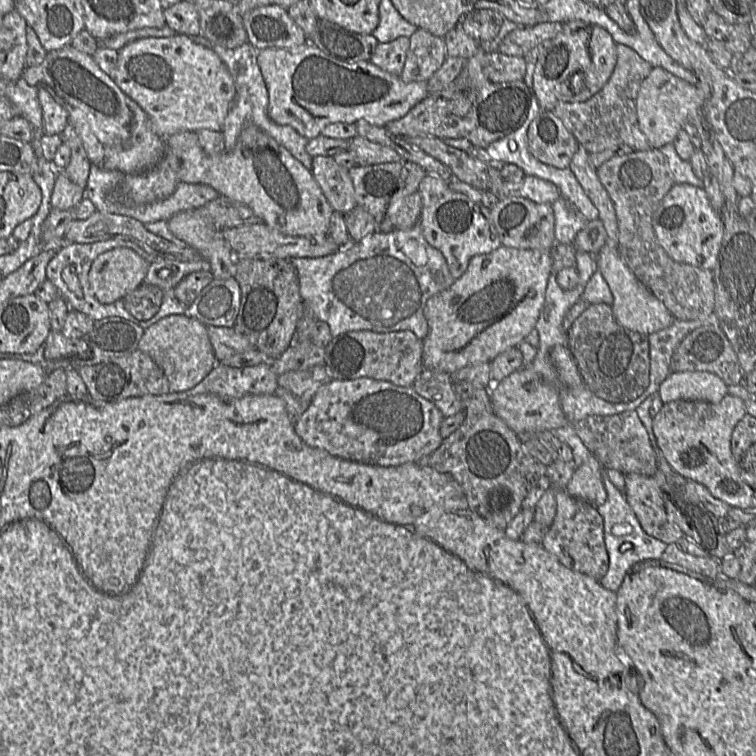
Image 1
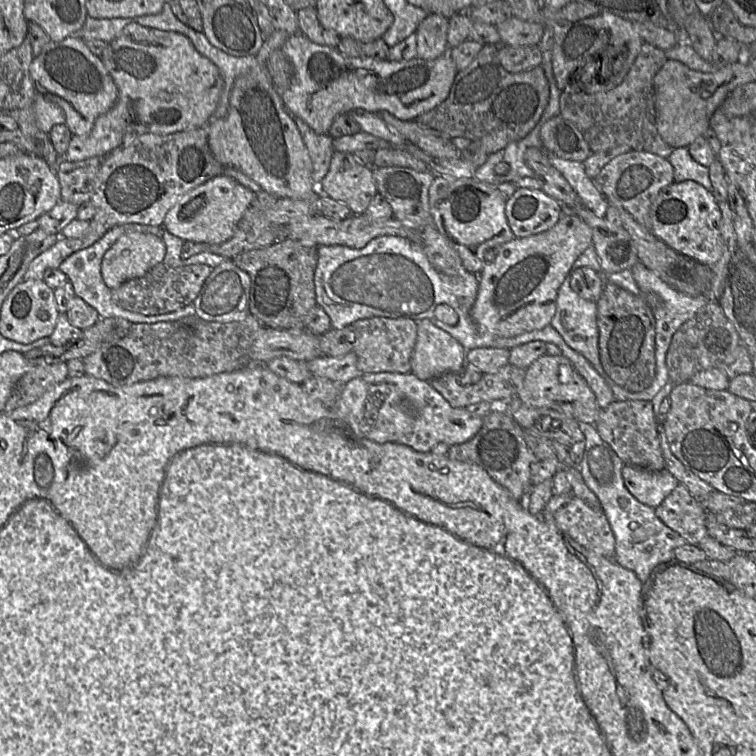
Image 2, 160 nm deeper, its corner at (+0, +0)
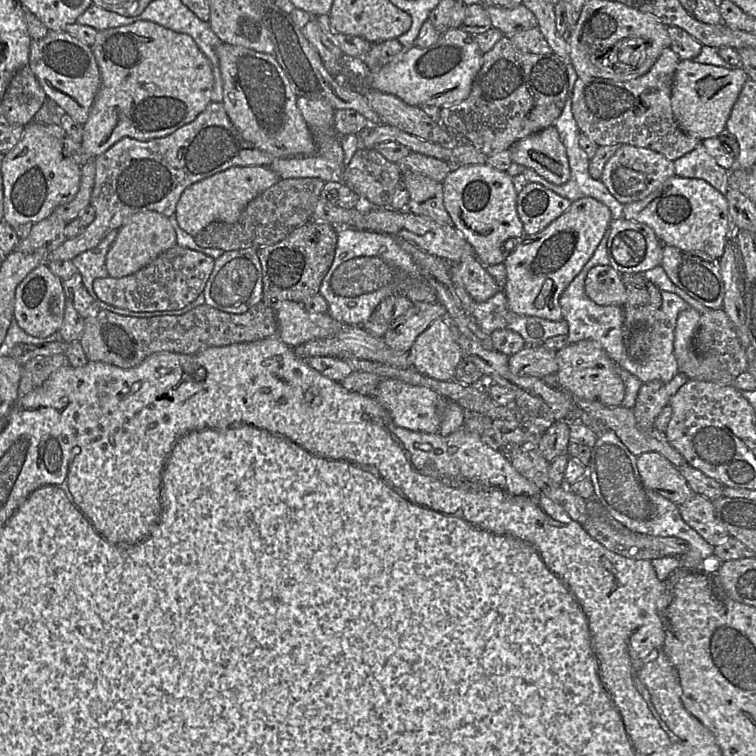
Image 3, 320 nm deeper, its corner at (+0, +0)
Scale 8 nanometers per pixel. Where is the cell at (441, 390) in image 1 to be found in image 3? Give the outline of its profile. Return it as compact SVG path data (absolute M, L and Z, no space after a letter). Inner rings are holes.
M543 345L527 346L509 357L509 367L516 375L542 379L547 375L556 374L558 370L557 352Z

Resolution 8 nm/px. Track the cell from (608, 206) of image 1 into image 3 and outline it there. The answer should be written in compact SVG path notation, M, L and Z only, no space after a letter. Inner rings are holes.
M664 245L660 266L670 280L690 297L710 309L721 309L725 289L720 273L719 260L713 259L702 251L683 251L676 247Z

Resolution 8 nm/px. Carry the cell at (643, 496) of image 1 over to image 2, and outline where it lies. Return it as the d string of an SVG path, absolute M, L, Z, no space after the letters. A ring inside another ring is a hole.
M682 484L676 486L655 508L656 516L667 527L683 537L687 544L695 546L708 536L706 513L702 503Z

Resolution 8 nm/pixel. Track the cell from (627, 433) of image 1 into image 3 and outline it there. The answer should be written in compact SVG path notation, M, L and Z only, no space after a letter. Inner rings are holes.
M657 380L642 384L632 408L639 430L654 427L656 417L669 404L670 398L667 384Z

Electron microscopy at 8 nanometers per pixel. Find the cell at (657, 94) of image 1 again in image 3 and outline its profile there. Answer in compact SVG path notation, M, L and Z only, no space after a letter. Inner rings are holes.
M681 60L674 75L671 107L679 127L688 135L704 140L717 137L726 128L732 108L749 79L741 66L732 68Z

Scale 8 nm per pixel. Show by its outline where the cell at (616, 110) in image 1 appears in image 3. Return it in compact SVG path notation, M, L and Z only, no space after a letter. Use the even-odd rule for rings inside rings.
M665 48L651 69L630 81L599 77L578 78L571 95L571 110L581 133L598 146L628 144L648 148L675 161L703 140L686 134L677 124L671 107L675 71L681 59Z

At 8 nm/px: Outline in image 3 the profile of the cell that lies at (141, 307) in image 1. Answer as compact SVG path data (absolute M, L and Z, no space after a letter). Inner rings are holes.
M175 245L132 275L94 280L93 290L103 302L133 312L180 310L203 293L214 265L215 259L212 257Z

